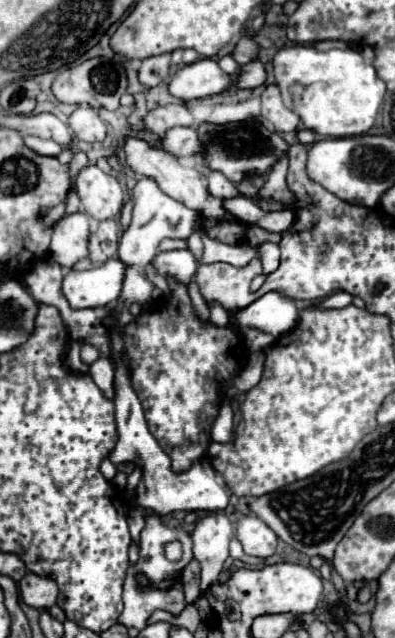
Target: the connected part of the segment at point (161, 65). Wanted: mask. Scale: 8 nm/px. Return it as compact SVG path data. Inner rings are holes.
M169 53L147 57L147 59L143 59L141 69L139 69L139 81L145 87L155 87L169 77L169 67L171 67L171 55Z

